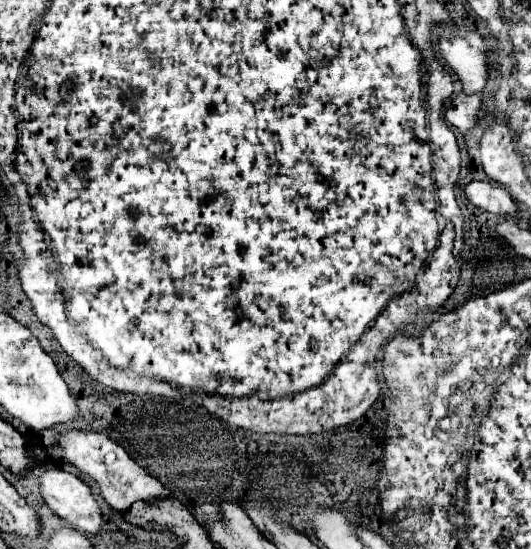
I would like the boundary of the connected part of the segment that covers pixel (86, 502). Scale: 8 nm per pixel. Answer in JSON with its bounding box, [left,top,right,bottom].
[38,469,102,533]

